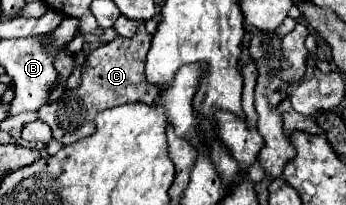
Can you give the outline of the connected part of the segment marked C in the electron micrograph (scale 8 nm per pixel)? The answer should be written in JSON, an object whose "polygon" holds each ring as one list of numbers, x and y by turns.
{"polygon":[[138,25,138,31,132,39,116,37,114,41,106,43,106,49,100,45,98,49,88,53,88,65,82,71,80,87,64,91,64,95,58,101,46,103,38,111,40,119,50,125,56,141,68,145,80,137,94,133,94,117,104,109,124,105,128,101,148,101,148,105,152,105,160,89,152,85,144,75,144,61,150,49,150,41,152,35,144,29,144,25]]}

